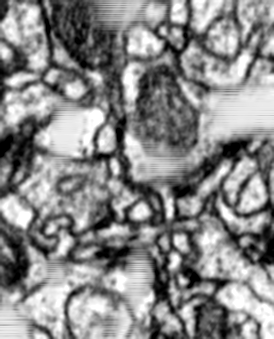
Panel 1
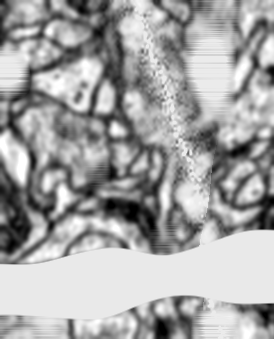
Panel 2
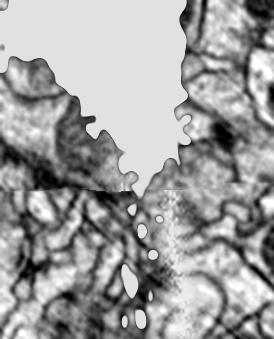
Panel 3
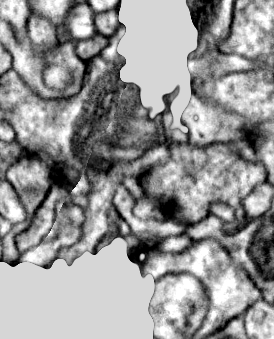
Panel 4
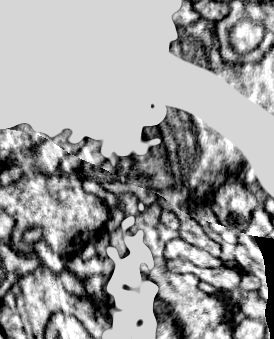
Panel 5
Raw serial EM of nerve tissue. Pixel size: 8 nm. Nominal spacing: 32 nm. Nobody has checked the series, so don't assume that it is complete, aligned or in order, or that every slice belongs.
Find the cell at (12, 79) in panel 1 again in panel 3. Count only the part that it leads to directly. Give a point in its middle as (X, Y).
(213, 65)

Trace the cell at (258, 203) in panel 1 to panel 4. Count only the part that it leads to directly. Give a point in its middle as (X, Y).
(6, 202)

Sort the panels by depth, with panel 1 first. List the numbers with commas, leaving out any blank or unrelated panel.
1, 2, 3, 4, 5

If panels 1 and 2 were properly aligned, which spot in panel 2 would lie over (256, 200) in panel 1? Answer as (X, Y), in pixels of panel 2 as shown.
(253, 195)

